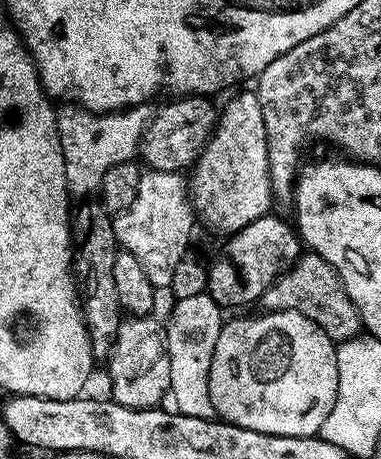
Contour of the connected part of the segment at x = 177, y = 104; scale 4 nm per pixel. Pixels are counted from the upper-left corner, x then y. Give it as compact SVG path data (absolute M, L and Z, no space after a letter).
M184 95L173 99L176 99L173 103L155 108L152 120L144 130L142 143L151 149L152 154L142 157L142 161L149 170L160 170L164 173L187 172L199 159L213 131L216 130L218 107L212 104L211 98L203 95Z

